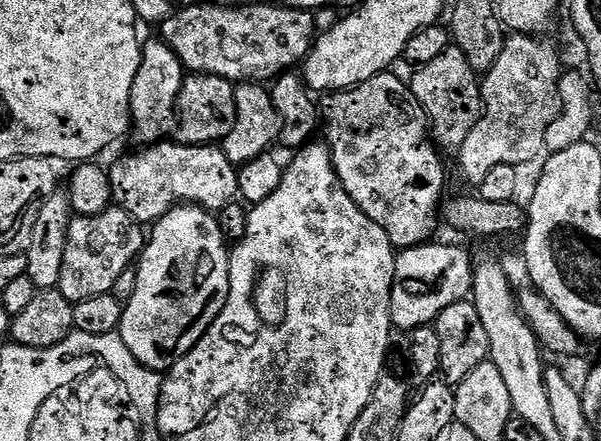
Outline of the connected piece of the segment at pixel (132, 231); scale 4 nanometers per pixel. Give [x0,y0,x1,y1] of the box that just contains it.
[58,205,144,305]

